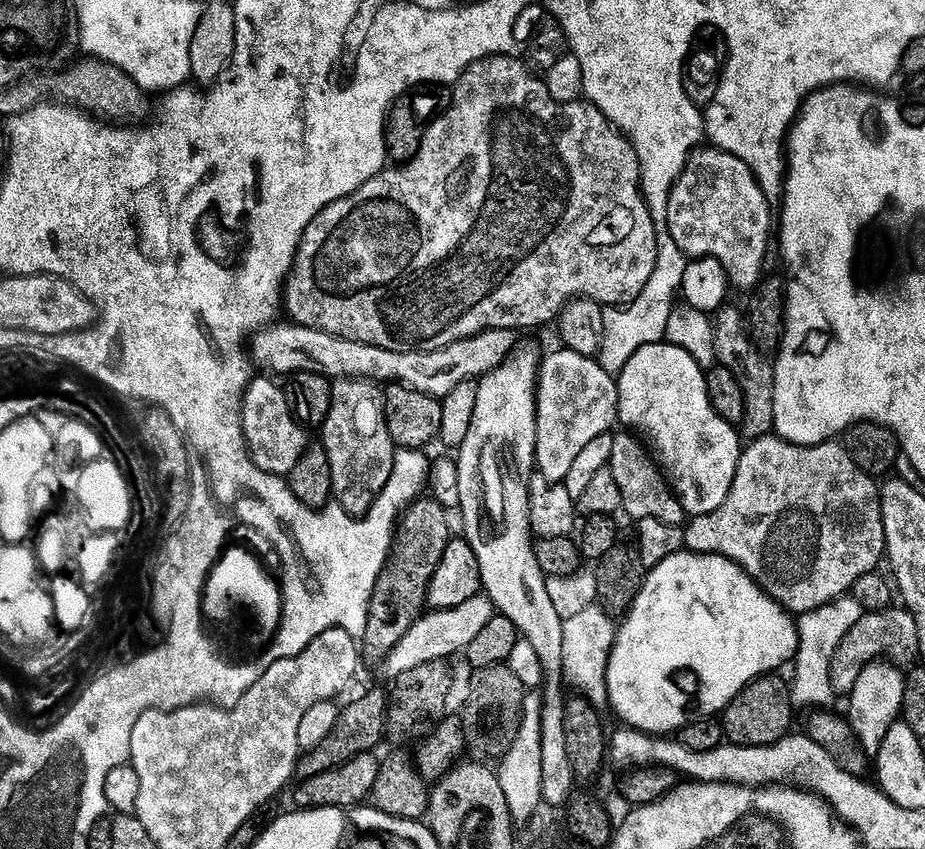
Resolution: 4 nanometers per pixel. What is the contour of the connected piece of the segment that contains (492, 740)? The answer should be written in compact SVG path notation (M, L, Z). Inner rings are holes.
M505 665L493 668L481 668L471 673L472 681L468 684L468 701L464 712L459 713L464 731L464 746L475 763L485 766L495 765L510 754L514 738L522 726L522 710L526 699L526 689L522 682Z

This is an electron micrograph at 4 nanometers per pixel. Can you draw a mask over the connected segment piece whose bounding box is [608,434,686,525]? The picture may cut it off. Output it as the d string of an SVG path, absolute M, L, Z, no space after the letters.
M614 435L614 454L608 463L614 474L614 482L618 482L618 490L622 490L623 511L629 512L636 522L658 518L658 522L683 525L686 520L684 507L680 505L680 499L676 497L671 484L664 479L649 449L635 435L624 435L628 436Z

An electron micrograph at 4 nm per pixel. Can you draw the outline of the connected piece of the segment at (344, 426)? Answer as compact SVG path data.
M368 378L337 379L332 385L332 405L322 425L322 443L330 458L332 495L351 516L366 516L386 490L396 465L397 446L390 438L384 413L385 389Z

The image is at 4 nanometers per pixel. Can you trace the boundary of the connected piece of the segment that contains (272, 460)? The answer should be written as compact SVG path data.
M253 379L247 385L242 405L243 442L256 467L272 476L284 478L290 470L294 470L294 462L302 458L306 447L306 432L292 414L285 389L281 385L279 388L275 379L268 379Z

